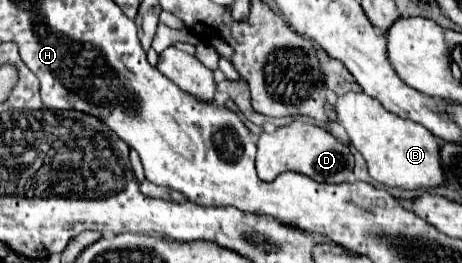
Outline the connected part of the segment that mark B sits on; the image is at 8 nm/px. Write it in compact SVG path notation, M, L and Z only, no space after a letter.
M348 92L334 102L338 122L346 128L352 146L364 156L370 176L392 188L436 188L446 182L440 162L440 142L420 124L388 112L376 98L364 92Z

